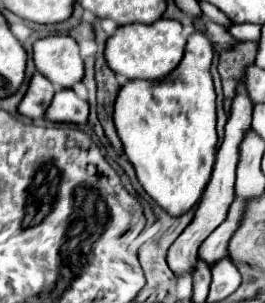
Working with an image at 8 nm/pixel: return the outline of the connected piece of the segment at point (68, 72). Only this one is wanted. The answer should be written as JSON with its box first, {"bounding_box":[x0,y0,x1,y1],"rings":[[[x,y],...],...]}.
{"bounding_box":[34,36,84,88],"rings":[[[48,36],[34,42],[36,70],[46,76],[54,88],[72,88],[84,78],[84,62],[78,44],[70,36]]]}

